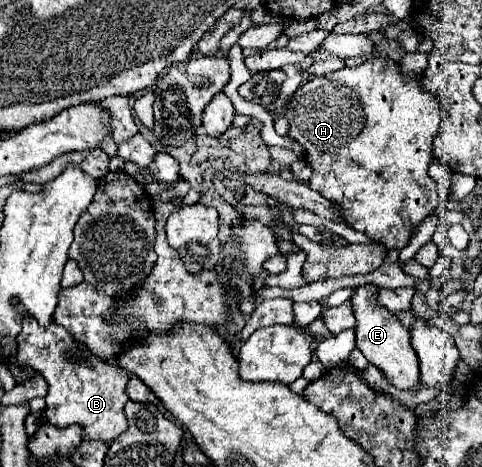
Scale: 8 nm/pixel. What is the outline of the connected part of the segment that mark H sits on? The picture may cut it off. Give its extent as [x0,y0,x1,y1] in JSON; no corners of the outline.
[285,54,445,250]

